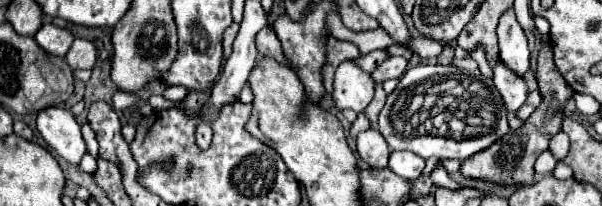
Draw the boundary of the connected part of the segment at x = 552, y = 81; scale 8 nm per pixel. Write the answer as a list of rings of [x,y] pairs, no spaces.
[[[541,47],[541,51],[539,51],[537,83],[539,83],[539,91],[541,91],[541,97],[543,97],[537,111],[525,121],[525,125],[519,131],[513,131],[511,135],[507,135],[507,139],[499,139],[487,151],[479,151],[479,155],[465,159],[463,165],[461,165],[463,177],[487,181],[487,183],[497,183],[497,185],[503,185],[503,187],[531,185],[533,183],[533,177],[535,177],[533,163],[535,163],[537,155],[543,153],[549,147],[551,135],[559,133],[561,121],[563,121],[563,109],[565,109],[569,97],[573,95],[571,87],[567,87],[567,81],[555,69],[551,47]]]

